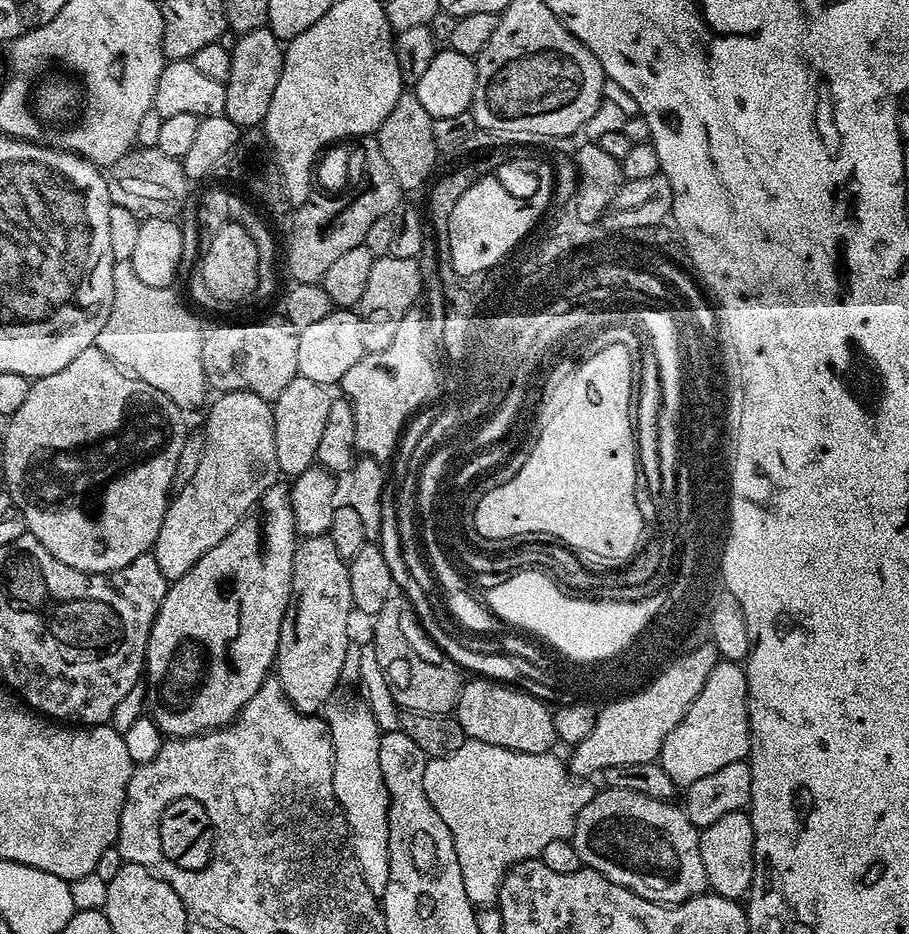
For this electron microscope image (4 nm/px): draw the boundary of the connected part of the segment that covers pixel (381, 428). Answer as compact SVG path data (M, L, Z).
M423 307L406 310L402 323L386 350L365 352L364 356L342 374L339 391L352 403L357 453L387 462L400 440L404 423L427 402L436 388L436 364L428 345Z

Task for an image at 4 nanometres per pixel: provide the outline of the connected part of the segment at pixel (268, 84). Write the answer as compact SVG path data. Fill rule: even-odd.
M267 26L250 30L239 37L232 52L230 78L224 86L226 90L224 115L241 130L263 125L270 110L270 98L274 98L274 86L278 86L280 72L284 69L284 53L282 42Z

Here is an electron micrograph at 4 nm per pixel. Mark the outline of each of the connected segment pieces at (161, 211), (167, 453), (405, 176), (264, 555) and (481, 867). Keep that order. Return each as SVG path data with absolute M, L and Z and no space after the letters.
M133 147L118 162L114 162L106 172L108 193L112 203L126 206L130 214L145 220L150 218L176 218L188 200L190 181L184 173L184 165L180 160L170 158L170 154L162 154L157 148Z
M95 346L82 350L82 354L78 354L74 362L62 366L62 370L35 377L30 386L30 394L26 394L20 409L14 410L14 414L7 417L5 424L8 425L4 428L4 480L8 483L6 492L14 498L18 510L22 510L22 518L26 518L30 535L38 538L38 542L42 542L42 546L46 546L46 550L58 558L58 562L66 562L66 566L74 566L74 570L83 572L117 572L130 566L134 558L149 555L152 543L158 538L158 530L162 530L162 518L166 514L170 493L174 488L178 454L182 454L182 442L186 435L184 416L181 408L174 406L174 402L170 402L162 390L154 390L154 386L142 382L131 372L125 372Z
M405 90L401 92L398 102L394 102L394 110L386 114L379 132L375 133L378 146L382 150L382 158L386 158L386 166L390 166L401 189L423 189L429 183L428 175L438 159L432 121L432 116L426 114L426 109L422 107L422 102L418 102L415 91Z
M282 482L272 484L266 494L262 496L252 512L244 517L214 550L206 550L202 558L198 558L196 565L182 578L171 581L168 586L168 593L154 618L154 626L150 630L148 645L144 651L144 671L146 684L148 680L148 708L147 715L168 738L183 738L186 736L197 736L200 732L211 732L213 728L222 728L225 724L231 724L236 719L237 714L258 694L258 690L269 679L276 662L276 652L279 644L279 630L282 628L283 616L286 614L288 599L291 596L291 568L294 562L294 554L298 543L298 533L296 530L296 519L293 514L291 491L289 487Z
M465 739L462 746L458 746L458 750L454 750L454 754L449 756L433 756L429 759L426 770L422 774L422 786L426 798L430 798L430 806L434 806L434 810L438 810L438 814L442 817L442 822L446 822L446 830L450 830L450 834L454 838L454 850L458 854L458 866L462 866L462 886L466 886L466 894L470 898L473 906L492 906L497 903L500 894L500 883L508 870L518 862L523 860L537 859L544 847L549 842L558 842L571 837L573 830L576 829L576 818L580 815L580 811L586 806L586 802L590 802L594 795L594 788L591 788L587 779L579 776L573 776L569 765L564 764L552 752L543 752L542 754L522 754L515 752L509 748L502 746L490 746L486 742L478 742L477 740Z

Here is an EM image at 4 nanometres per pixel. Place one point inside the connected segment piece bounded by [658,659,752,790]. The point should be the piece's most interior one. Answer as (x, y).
(715, 732)

